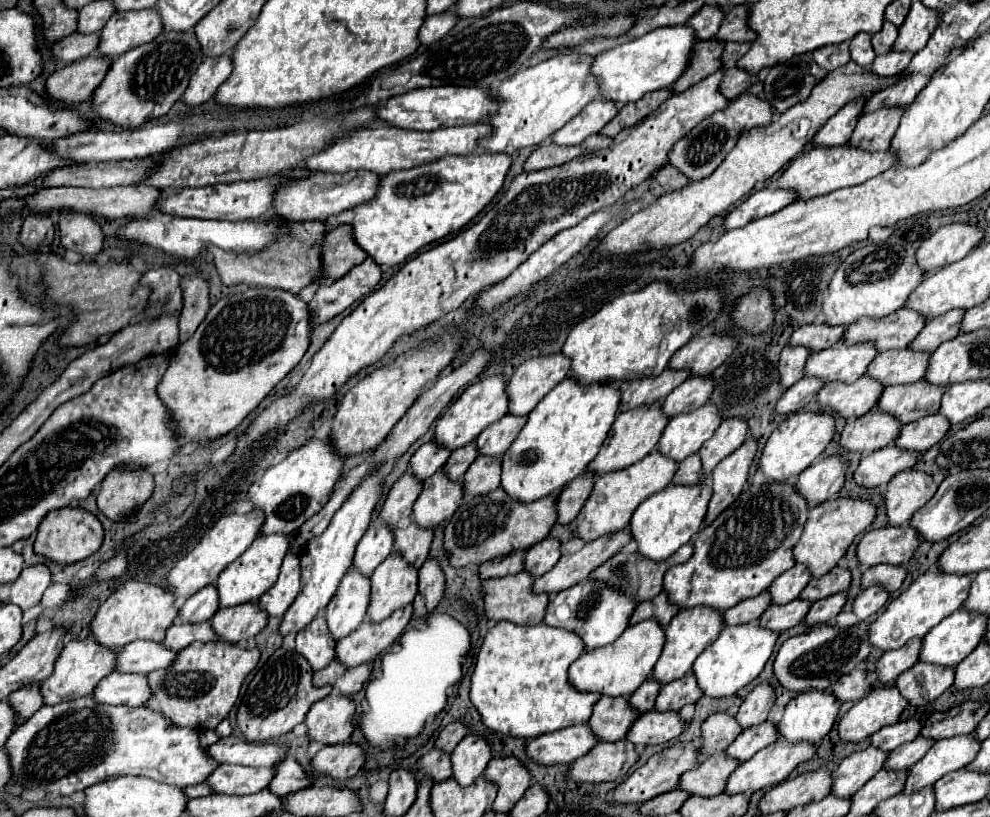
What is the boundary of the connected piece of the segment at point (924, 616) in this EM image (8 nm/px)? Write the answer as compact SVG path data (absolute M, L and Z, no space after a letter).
M926 572L916 578L908 590L904 590L896 600L892 600L886 610L870 624L870 642L880 650L896 650L902 648L910 638L924 638L930 628L934 628L940 620L950 616L954 610L962 608L966 594L970 590L970 574L946 574L946 572Z

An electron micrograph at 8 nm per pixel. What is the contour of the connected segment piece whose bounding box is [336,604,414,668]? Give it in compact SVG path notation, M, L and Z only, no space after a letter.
M408 604L382 622L372 622L370 618L364 618L364 622L352 634L338 640L336 658L348 668L374 660L380 652L396 642L396 638L412 620L412 614L414 608L412 604Z

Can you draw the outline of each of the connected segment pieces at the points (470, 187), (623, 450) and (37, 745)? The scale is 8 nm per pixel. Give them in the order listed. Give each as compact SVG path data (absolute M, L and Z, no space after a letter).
M508 154L446 156L410 170L380 176L372 202L358 204L338 216L324 220L326 232L348 224L354 242L378 266L398 266L422 246L442 240L464 228L502 188L512 158Z
M654 402L650 406L638 406L628 412L620 412L612 424L608 440L602 444L602 450L598 452L594 462L590 462L588 470L592 470L596 476L600 476L600 474L606 474L606 472L612 472L612 470L618 470L618 468L624 468L624 466L630 466L638 460L642 460L646 454L650 454L656 448L668 420L670 418L666 418L666 414L662 414L660 402Z
M94 696L76 698L72 702L62 702L54 706L42 706L30 720L20 724L6 742L6 750L12 764L12 776L26 788L38 788L44 784L44 790L70 796L72 792L86 790L98 782L118 776L146 776L172 786L194 786L206 782L214 772L214 758L206 754L200 746L200 734L190 728L182 728L170 722L166 716L150 708L130 708L130 706L110 706L100 704Z

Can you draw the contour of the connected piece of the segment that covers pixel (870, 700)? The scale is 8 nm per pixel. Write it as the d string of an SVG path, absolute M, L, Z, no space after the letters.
M896 686L876 688L844 714L838 734L842 740L860 742L880 728L898 722L906 706L908 704Z

